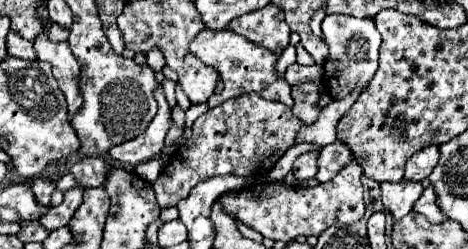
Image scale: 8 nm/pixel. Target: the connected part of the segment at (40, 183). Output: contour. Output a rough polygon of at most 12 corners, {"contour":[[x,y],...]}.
{"contour":[[47,178],[31,182],[39,206],[49,206],[55,186]]}

